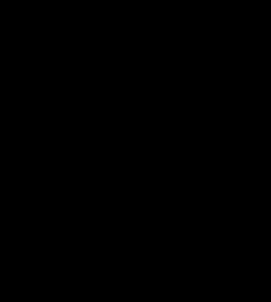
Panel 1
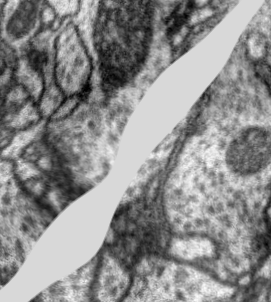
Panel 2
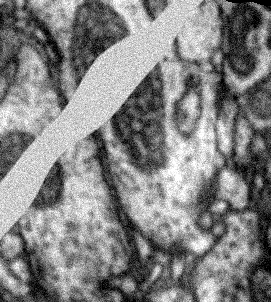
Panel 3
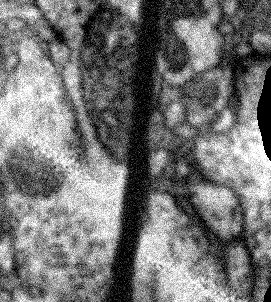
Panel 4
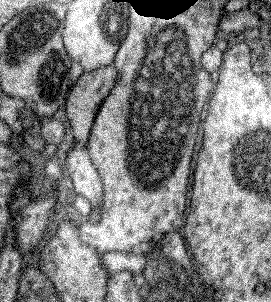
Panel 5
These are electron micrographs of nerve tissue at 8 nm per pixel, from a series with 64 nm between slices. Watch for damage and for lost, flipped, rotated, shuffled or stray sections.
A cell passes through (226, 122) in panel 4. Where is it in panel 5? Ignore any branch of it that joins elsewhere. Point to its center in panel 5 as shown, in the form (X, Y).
(1, 132)

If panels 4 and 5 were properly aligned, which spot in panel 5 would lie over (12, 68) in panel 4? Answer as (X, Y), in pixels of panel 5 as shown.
(260, 77)

